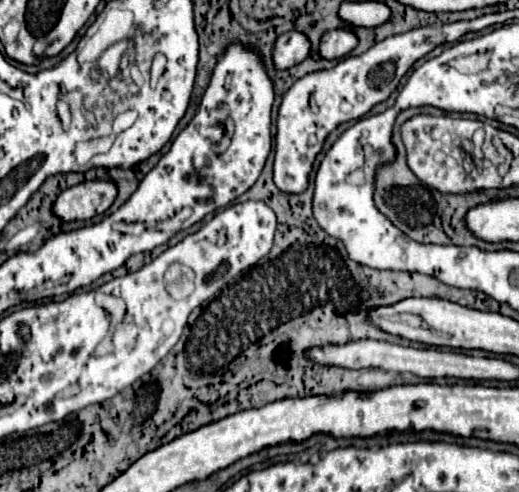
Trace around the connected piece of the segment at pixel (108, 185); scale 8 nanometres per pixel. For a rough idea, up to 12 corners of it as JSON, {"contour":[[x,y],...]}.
{"contour":[[112,180],[64,190],[54,214],[64,222],[104,214],[118,196]]}

